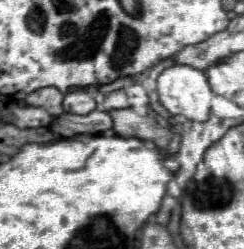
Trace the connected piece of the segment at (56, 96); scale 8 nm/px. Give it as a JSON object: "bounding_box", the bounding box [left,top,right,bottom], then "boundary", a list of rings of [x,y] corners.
{"bounding_box":[25,88,63,116],"boundary":[[[41,88],[41,90],[35,90],[35,92],[27,94],[25,102],[29,106],[41,106],[49,114],[53,114],[53,116],[63,114],[63,94],[57,88]]]}

